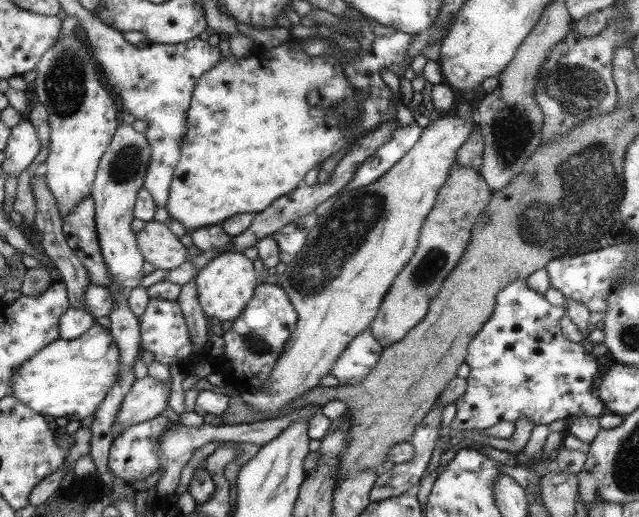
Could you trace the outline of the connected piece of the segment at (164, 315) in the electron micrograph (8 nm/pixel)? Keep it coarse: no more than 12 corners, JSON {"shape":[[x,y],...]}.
{"shape":[[150,299],[141,348],[155,362],[191,362],[191,339],[176,300]]}

